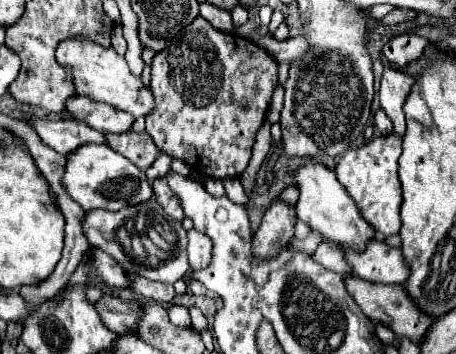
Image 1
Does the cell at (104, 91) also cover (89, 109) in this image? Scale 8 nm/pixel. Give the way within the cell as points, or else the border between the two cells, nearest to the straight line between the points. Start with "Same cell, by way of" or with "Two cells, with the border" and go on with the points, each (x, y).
Two cells, with the border (77, 95), (89, 96), (98, 102), (105, 102), (118, 110), (128, 112), (135, 119)

